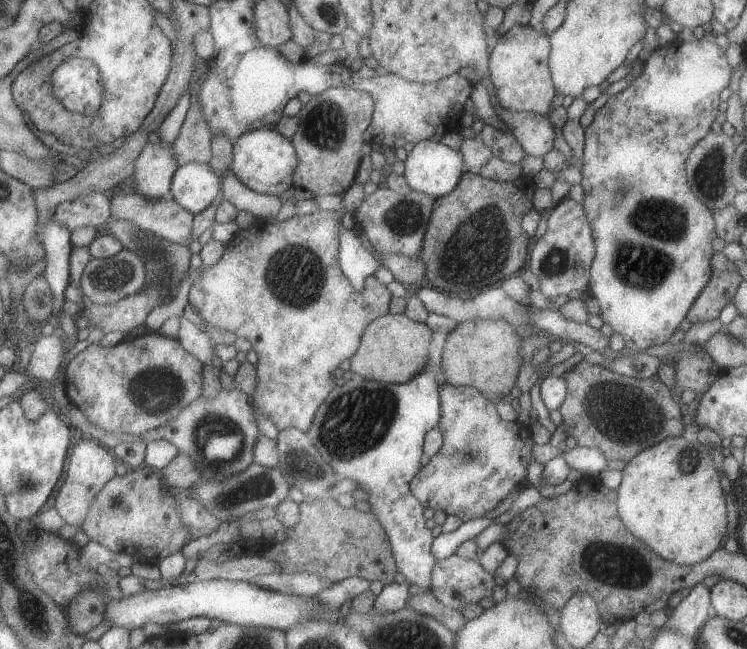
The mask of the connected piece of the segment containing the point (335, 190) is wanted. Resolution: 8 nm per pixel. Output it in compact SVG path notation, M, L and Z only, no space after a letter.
M334 87L319 95L313 95L313 99L305 105L300 114L299 131L293 138L301 158L295 176L295 186L310 190L314 196L328 196L328 194L332 196L332 194L345 194L352 184L364 177L360 166L369 148L366 136L374 122L376 107L374 95L358 89Z

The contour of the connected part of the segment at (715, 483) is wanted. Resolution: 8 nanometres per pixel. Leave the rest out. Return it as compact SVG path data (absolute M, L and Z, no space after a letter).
M681 435L670 437L634 455L621 471L622 480L617 490L619 517L626 528L656 554L681 565L693 565L706 560L720 547L728 528L726 495L707 446Z

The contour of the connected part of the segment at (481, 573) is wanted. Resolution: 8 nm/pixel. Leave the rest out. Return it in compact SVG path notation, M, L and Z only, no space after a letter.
M454 553L438 561L432 584L432 592L448 608L459 610L468 603L478 603L489 596L496 582L478 559L460 557Z

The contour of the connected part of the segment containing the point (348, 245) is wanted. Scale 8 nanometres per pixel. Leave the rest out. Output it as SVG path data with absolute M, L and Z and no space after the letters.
M354 228L343 231L341 262L348 278L351 278L360 290L368 286L370 276L375 275L383 266L378 257L374 256L374 252L366 248L366 244L354 232Z

